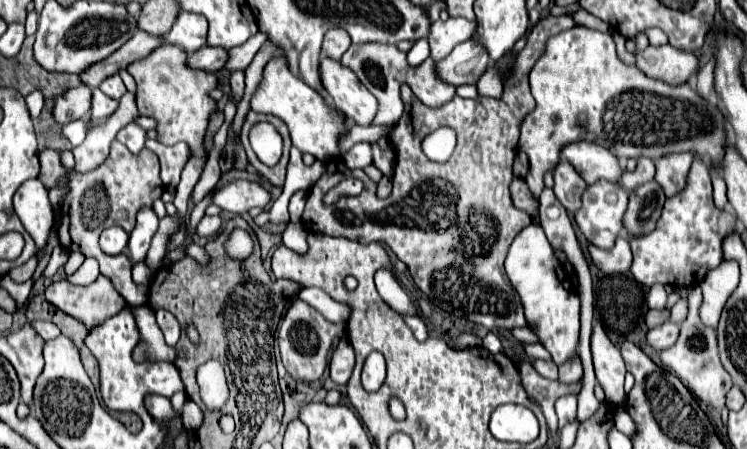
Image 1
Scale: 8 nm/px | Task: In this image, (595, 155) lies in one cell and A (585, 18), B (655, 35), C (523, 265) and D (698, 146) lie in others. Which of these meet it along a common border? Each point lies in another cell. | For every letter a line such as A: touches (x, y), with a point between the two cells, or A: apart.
A: apart
B: apart
C: apart
D: touches (591, 142)

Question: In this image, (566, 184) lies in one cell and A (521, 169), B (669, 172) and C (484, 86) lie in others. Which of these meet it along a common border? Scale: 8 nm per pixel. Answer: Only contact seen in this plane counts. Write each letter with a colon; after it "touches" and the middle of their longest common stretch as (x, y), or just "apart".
A: apart
B: apart
C: apart

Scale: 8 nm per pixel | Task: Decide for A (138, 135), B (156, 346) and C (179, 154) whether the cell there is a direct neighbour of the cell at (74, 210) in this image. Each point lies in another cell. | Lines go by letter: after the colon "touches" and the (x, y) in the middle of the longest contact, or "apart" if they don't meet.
A: touches (128, 148)
B: touches (139, 305)
C: touches (158, 163)

